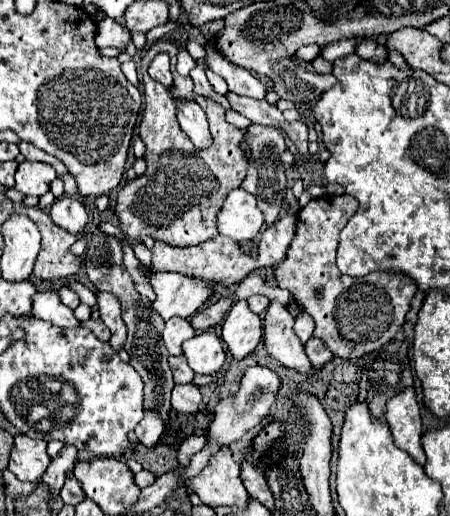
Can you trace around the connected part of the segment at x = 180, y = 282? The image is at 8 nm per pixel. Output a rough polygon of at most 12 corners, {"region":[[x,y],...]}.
{"region":[[132,246],[156,291],[152,307],[168,321],[192,317],[214,283],[155,271],[151,251]]}

